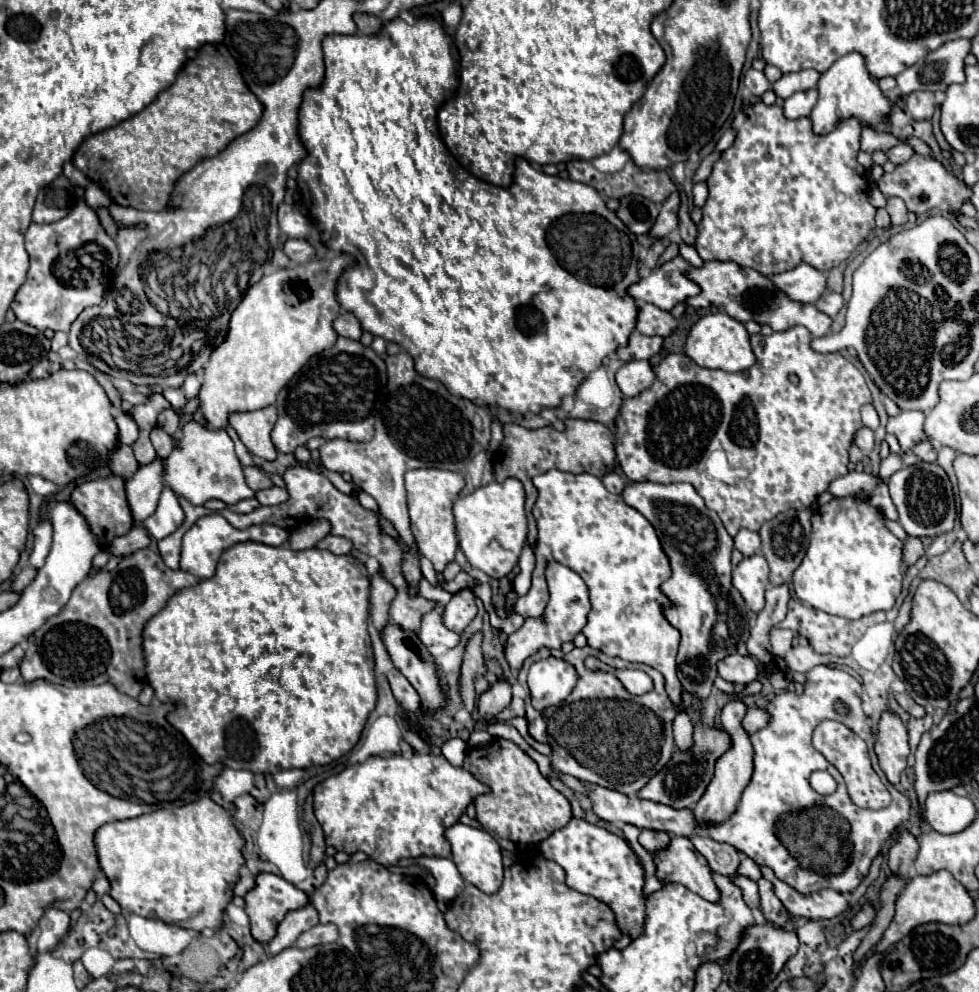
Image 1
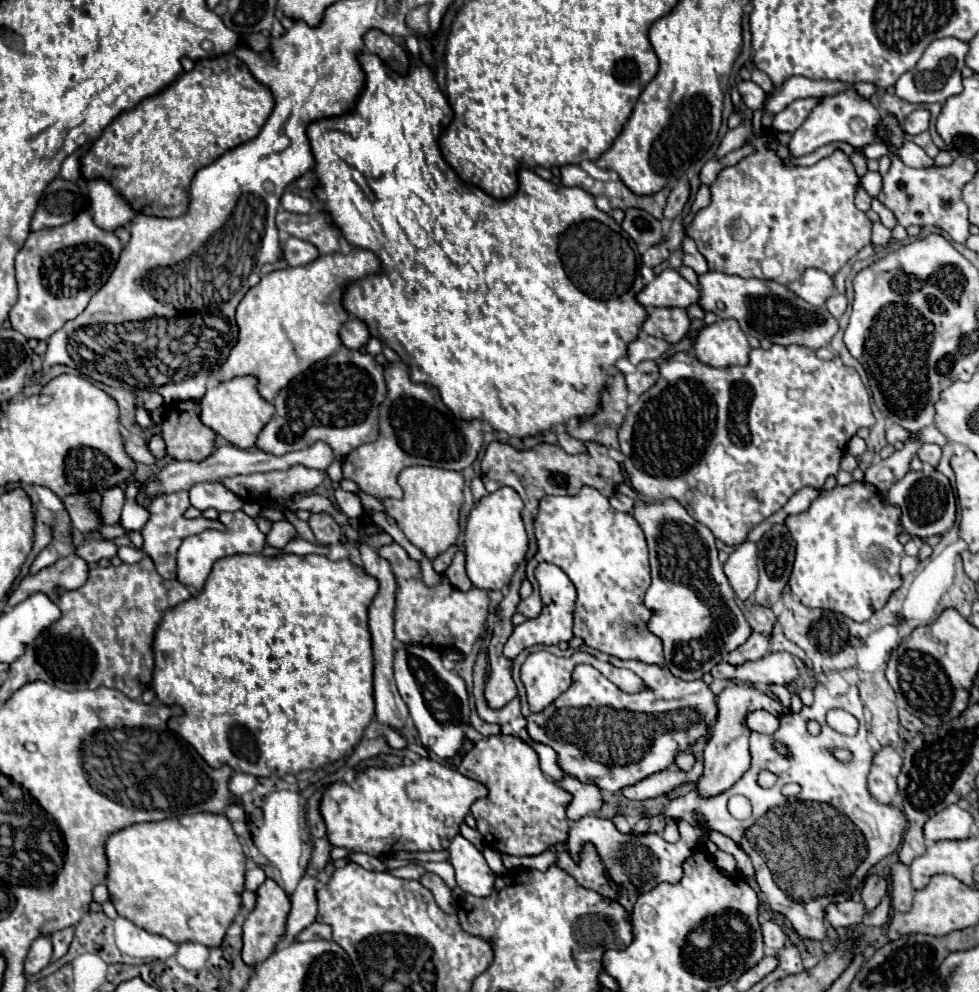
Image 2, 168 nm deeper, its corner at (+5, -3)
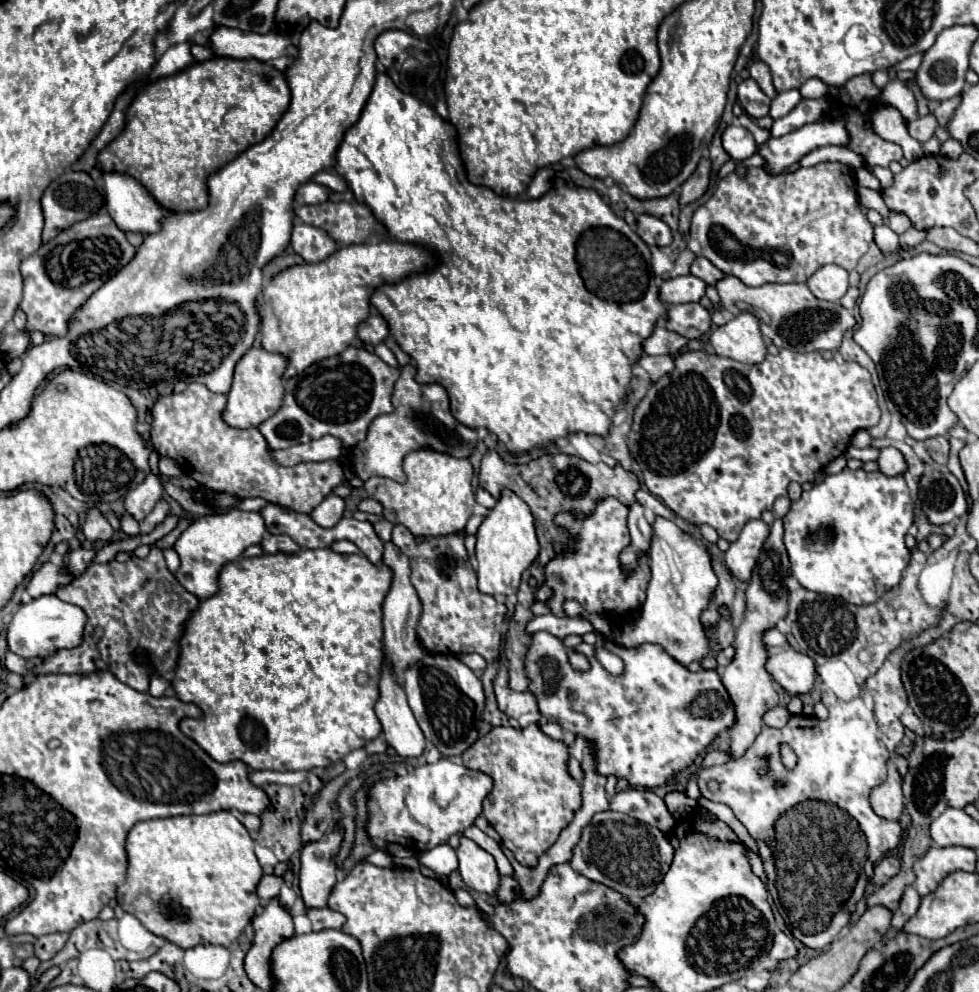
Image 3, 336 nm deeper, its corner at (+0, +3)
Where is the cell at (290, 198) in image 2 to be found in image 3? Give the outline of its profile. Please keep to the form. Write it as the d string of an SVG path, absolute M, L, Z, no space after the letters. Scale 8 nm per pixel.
M306 182L298 188L298 202L300 204L320 204L320 202L326 202L328 200L328 194L330 190L326 186L320 186L316 182Z

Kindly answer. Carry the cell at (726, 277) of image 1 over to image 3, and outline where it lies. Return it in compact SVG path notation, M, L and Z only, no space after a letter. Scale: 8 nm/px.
M724 276L716 282L716 290L720 294L720 306L732 314L740 314L736 302L744 302L758 318L762 334L768 336L778 348L790 348L796 352L836 350L844 332L856 324L854 316L846 308L836 302L818 300L806 284L764 284L752 288L736 276Z

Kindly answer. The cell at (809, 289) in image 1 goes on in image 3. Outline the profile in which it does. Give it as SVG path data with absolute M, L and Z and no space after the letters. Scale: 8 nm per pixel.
M826 264L818 268L806 284L816 298L838 302L848 290L848 272L836 264Z

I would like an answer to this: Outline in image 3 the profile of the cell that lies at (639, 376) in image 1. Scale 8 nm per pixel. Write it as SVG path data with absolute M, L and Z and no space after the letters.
M642 354L638 364L648 372L652 382L656 382L658 378L662 378L664 374L670 374L674 370L672 356L648 356L648 354Z

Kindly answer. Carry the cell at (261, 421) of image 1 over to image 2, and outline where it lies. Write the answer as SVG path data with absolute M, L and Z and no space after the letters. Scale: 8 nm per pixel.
M243 376L233 378L225 382L209 382L207 394L199 400L201 404L201 422L213 428L219 436L223 436L227 442L231 442L237 448L253 448L259 432L263 426L271 420L275 408L271 402L263 400L257 392L257 378L255 376Z

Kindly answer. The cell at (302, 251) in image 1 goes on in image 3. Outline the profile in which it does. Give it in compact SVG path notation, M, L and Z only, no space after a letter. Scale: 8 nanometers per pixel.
M302 222L294 224L290 244L306 262L322 262L338 248L338 244L324 230Z

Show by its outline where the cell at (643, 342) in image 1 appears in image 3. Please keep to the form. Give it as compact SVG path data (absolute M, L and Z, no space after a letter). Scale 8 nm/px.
M656 326L654 332L644 340L642 344L642 350L650 356L660 356L660 354L678 354L684 346L686 346L686 338L676 334L676 332L670 332L666 330L664 326Z

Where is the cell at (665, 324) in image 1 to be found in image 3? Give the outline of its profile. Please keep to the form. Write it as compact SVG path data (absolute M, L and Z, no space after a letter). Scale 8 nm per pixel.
M698 302L676 304L668 308L666 328L678 332L684 338L698 338L710 328L710 312Z

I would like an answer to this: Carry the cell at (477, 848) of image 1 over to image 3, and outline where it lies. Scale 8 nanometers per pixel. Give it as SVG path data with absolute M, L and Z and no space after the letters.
M460 836L456 854L460 860L460 874L464 884L482 894L496 894L500 886L500 874L496 870L494 858L466 836Z

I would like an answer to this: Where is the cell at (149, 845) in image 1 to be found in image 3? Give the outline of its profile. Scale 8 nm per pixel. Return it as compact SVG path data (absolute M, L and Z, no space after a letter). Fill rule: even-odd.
M228 810L206 816L174 816L138 822L128 832L126 854L128 872L124 884L120 884L116 890L118 904L122 910L134 914L152 934L162 936L180 948L192 948L196 944L220 944L228 948L244 930L244 926L250 924L260 906L258 896L252 894L258 880L262 878L262 868L254 854L254 840L250 838L244 824ZM138 894L146 894L154 900L156 906L148 914L132 910L130 904Z

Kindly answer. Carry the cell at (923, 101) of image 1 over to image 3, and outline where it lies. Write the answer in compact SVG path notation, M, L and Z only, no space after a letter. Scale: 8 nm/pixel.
M926 114L926 116L920 116L912 122L908 122L908 130L910 130L910 136L916 138L918 142L926 142L934 136L934 130L936 130L938 122L932 114Z

